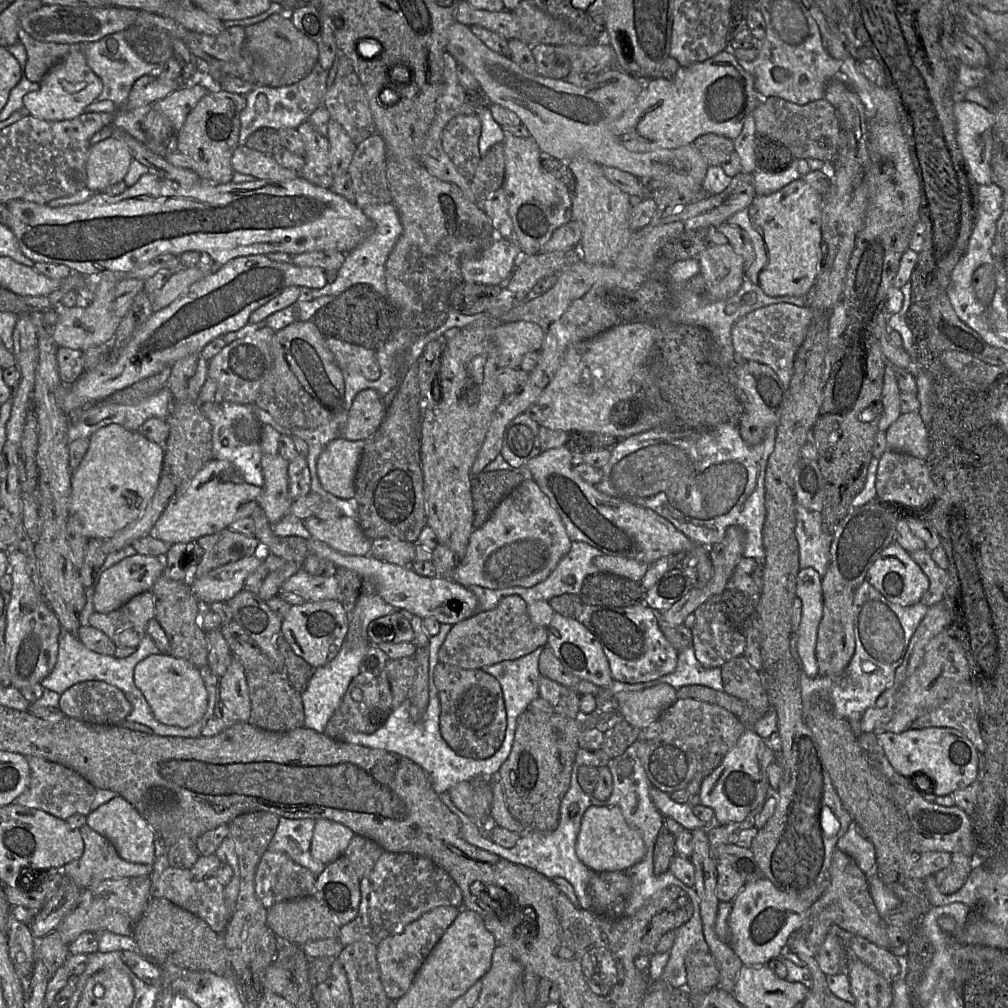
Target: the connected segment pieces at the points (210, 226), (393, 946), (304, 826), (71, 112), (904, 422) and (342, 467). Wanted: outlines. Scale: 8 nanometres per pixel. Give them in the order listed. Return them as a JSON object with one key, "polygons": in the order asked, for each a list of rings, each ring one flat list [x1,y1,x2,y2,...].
{"polygons":[[[148,172,116,196,99,191,85,202,62,207,52,208,24,200,10,200,6,207,10,211,7,226,26,257,34,263,62,264,93,278,105,271,125,274,165,253,176,256,187,251,206,253,218,266,236,257,271,252,295,255,335,250,346,254,355,249,371,231,371,221,355,203,299,175,283,182,256,179,240,183,183,185]],[[454,906,434,908,408,924,400,934,390,936,376,946,381,983,391,1000,396,1001,409,990,424,960,450,927,459,911,460,908]],[[279,817,277,829,267,850,285,853,295,863,318,876,326,864,314,860,310,854,314,826,314,819]],[[80,46,79,49,68,53,46,73,37,91,24,95,23,104,34,117,47,121,69,120,84,113,87,106,97,100,102,88,102,81,88,66]],[[919,412,901,414,886,430,887,450,926,460,930,453,927,426]],[[337,438,317,460,317,475,324,490,341,498,355,496,355,476,364,446,363,440]]]}

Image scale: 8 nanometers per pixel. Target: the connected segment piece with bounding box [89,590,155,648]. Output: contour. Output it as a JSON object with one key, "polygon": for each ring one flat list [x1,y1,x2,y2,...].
{"polygon":[[152,590,134,596,127,603,109,613,94,611,89,625,101,630,116,647,136,648,146,634,149,620,155,618]]}

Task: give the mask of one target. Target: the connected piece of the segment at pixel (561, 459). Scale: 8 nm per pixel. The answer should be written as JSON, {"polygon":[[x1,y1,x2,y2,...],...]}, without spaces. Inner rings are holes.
{"polygon":[[567,446,542,451,524,466,561,516,572,542,586,542,604,554,648,564,662,557,685,554,696,545,655,511,607,495,584,481,573,469,572,452]]}

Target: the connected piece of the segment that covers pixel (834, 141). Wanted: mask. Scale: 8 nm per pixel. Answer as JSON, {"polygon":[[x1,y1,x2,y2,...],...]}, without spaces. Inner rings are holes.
{"polygon":[[770,96,760,99,752,114,756,132,788,148,794,158,815,158,830,163,834,159,839,143,840,126,835,108,826,99,798,105]]}

